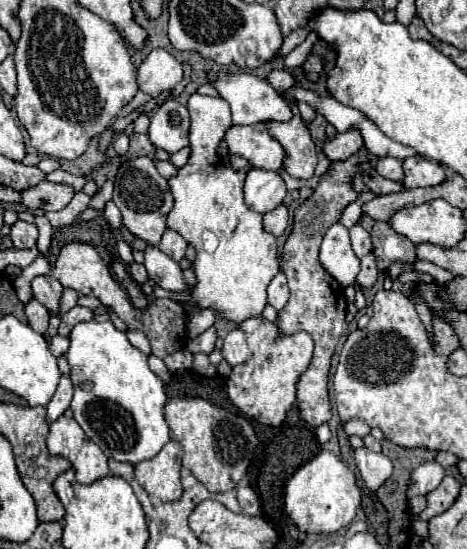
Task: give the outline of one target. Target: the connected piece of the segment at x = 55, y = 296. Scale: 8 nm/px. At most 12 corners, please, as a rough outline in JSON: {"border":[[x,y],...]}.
{"border":[[50,275],[31,282],[36,301],[58,313],[62,285]]}

